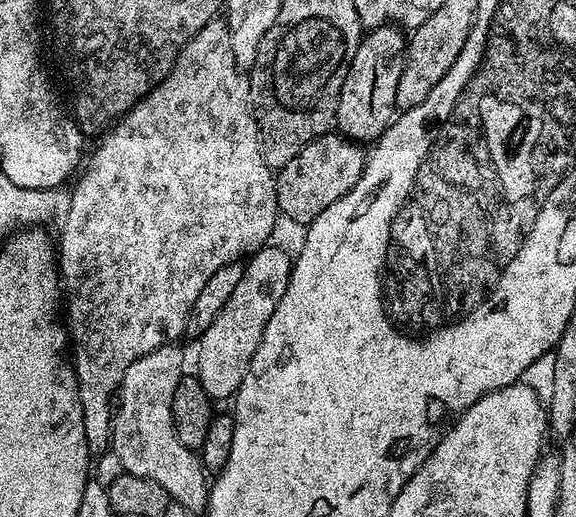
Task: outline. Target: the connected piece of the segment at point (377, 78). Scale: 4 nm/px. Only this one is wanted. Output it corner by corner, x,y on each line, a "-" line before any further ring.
378,25
367,30
362,37
362,44
356,49
356,57
352,57
352,65
348,69
348,77
344,77
344,85
340,89
338,108
334,122
337,130
347,139
353,139
359,145
370,145
384,134
396,115
396,85
400,85
400,73
404,73
406,64
407,36
402,35
403,28
398,25

